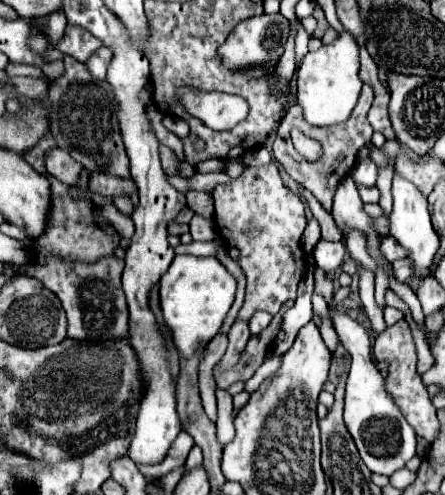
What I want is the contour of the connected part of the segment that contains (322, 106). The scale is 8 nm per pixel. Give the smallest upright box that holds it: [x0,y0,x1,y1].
[295,31,363,127]

